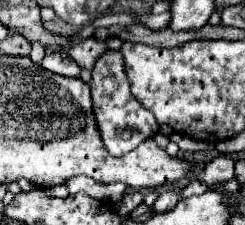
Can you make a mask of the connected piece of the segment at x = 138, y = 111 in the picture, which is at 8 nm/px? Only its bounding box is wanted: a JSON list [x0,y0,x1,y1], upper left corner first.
[89,51,159,157]

